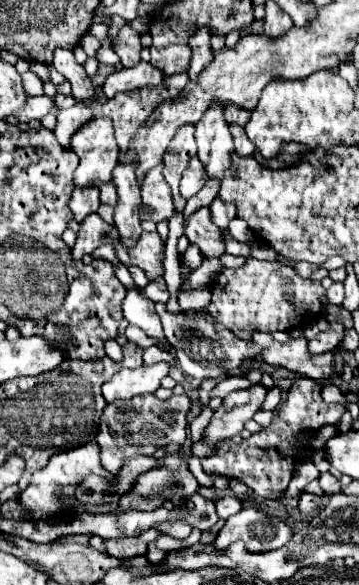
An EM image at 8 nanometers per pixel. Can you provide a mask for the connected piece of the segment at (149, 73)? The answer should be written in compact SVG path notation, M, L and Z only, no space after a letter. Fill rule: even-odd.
M139 61L139 65L131 67L131 69L121 69L115 71L107 77L105 85L103 85L103 93L105 97L113 97L121 91L131 91L131 89L139 89L145 85L159 85L163 79L163 73L159 69L155 69L151 63Z

